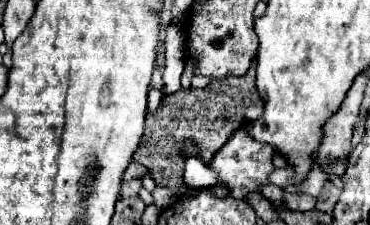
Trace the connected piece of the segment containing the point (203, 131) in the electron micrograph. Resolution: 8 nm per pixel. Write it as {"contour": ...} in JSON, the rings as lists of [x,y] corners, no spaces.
{"contour":[[[255,62],[241,78],[211,82],[203,90],[179,90],[175,94],[163,96],[157,112],[145,116],[145,132],[139,148],[133,154],[133,160],[151,172],[157,186],[167,186],[171,190],[177,186],[177,192],[185,192],[185,142],[193,142],[197,148],[197,158],[209,164],[215,152],[233,136],[233,132],[245,122],[255,120],[261,110],[263,102],[259,100],[255,88]]]}

